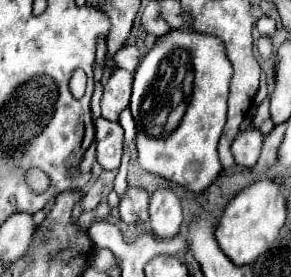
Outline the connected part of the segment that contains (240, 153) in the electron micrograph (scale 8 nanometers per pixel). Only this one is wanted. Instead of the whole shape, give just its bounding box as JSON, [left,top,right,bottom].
[231,122,263,166]

